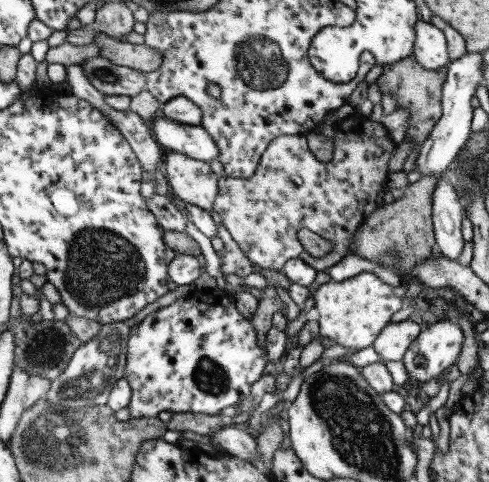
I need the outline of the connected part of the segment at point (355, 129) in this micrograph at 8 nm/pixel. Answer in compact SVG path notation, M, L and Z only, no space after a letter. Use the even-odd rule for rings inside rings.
M354 111L333 124L328 134L333 142L333 158L330 162L318 162L313 157L304 135L285 135L269 142L249 179L225 176L217 179L218 192L212 210L219 214L225 230L253 266L281 272L287 260L301 259L315 271L325 271L346 255L345 248L351 240L351 234L371 212L377 210L377 192L385 185L388 176L387 164L396 146L383 124ZM300 227L330 240L332 250L318 258L308 255L297 239L296 234Z

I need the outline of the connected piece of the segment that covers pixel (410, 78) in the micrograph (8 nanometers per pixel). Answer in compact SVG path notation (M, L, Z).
M409 54L409 56L401 58L401 60L393 62L393 64L383 65L382 72L376 80L380 92L391 94L393 100L395 100L396 108L403 108L409 114L403 138L405 143L412 143L410 144L409 155L402 165L402 171L406 173L416 170L418 152L433 129L433 125L441 116L440 96L446 70L447 65L435 70L425 70L421 68L421 65L413 58L412 54Z

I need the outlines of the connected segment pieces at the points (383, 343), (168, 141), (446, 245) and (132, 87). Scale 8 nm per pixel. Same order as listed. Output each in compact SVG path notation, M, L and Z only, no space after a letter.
M409 319L400 322L390 320L381 328L371 345L379 358L400 360L421 330L419 324Z
M165 117L148 123L152 138L167 151L177 151L194 160L210 163L220 158L220 151L209 133L197 125L181 124Z
M439 180L435 186L430 213L434 249L444 257L457 261L464 243L460 231L463 211L449 182Z
M101 57L87 58L79 66L83 76L102 95L135 96L146 90L146 73L126 66L119 66Z

